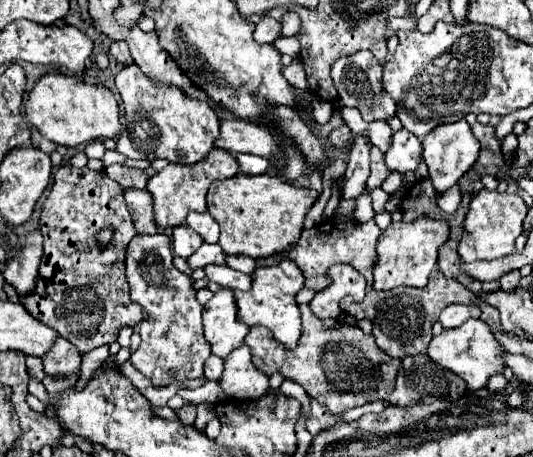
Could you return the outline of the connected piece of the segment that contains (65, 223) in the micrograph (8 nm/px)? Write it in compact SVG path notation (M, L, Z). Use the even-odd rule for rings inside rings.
M61 166L55 172L55 184L45 198L43 210L41 210L41 234L45 238L43 250L45 258L39 268L39 288L35 288L33 296L27 296L27 300L21 300L21 304L47 324L49 328L57 330L63 338L71 340L71 344L81 352L91 352L93 348L101 344L111 344L117 340L117 334L125 326L137 326L143 320L143 308L139 304L133 304L129 298L129 284L125 280L123 260L125 260L125 248L129 240L137 234L131 214L125 206L123 188L111 180L105 170L89 170L89 168L75 168L75 166ZM103 226L113 226L113 238L107 246L99 246L97 232Z

